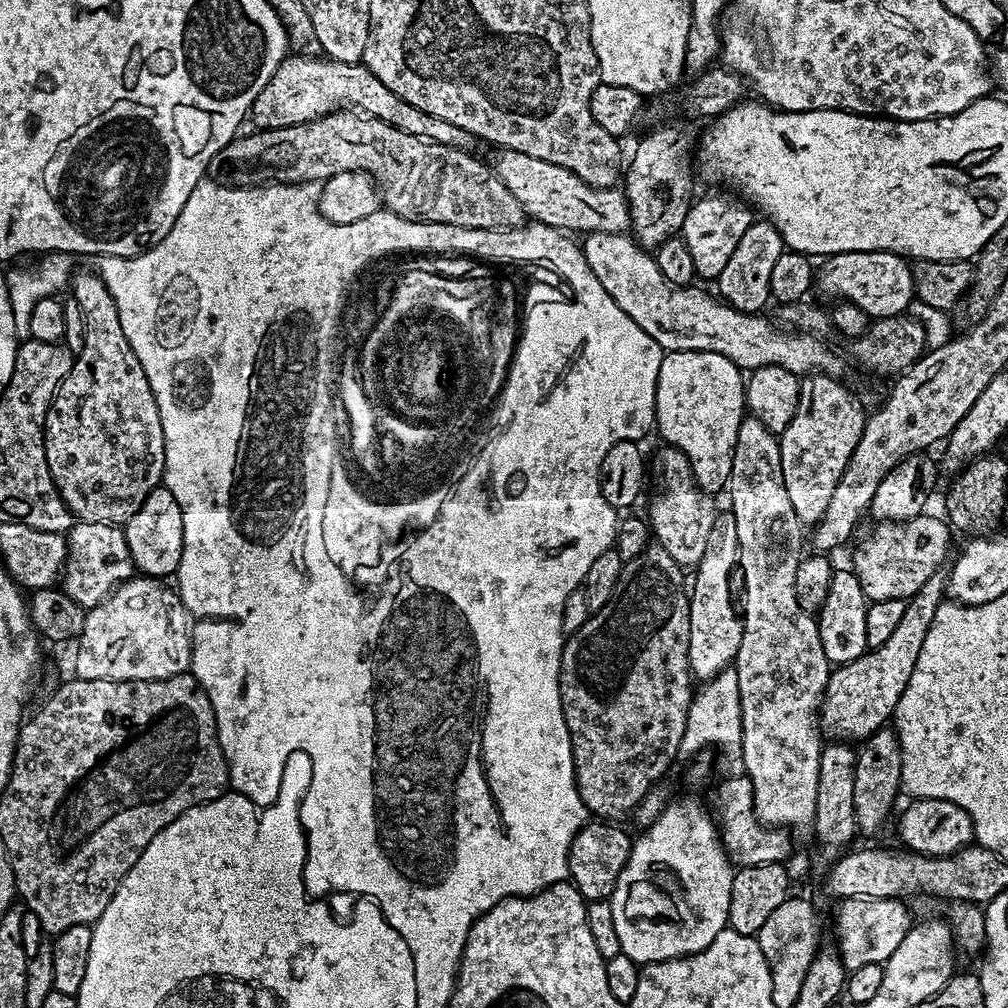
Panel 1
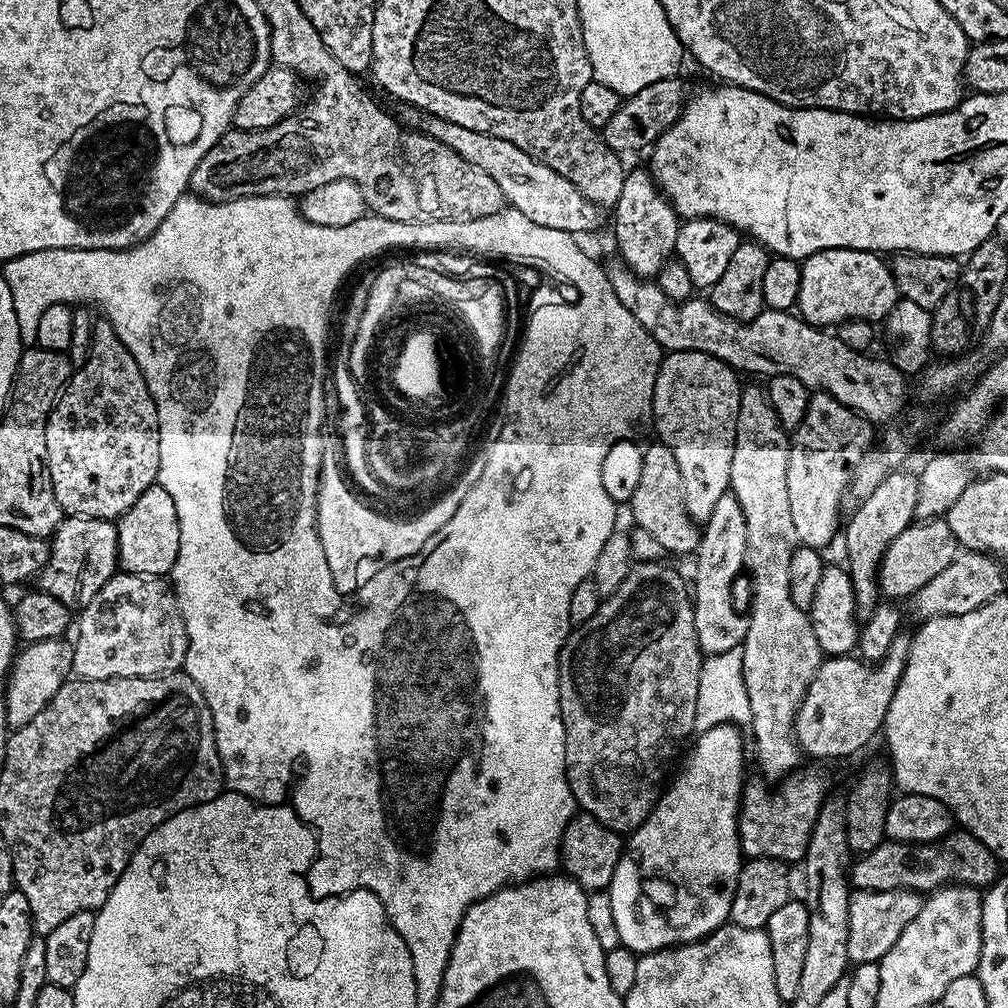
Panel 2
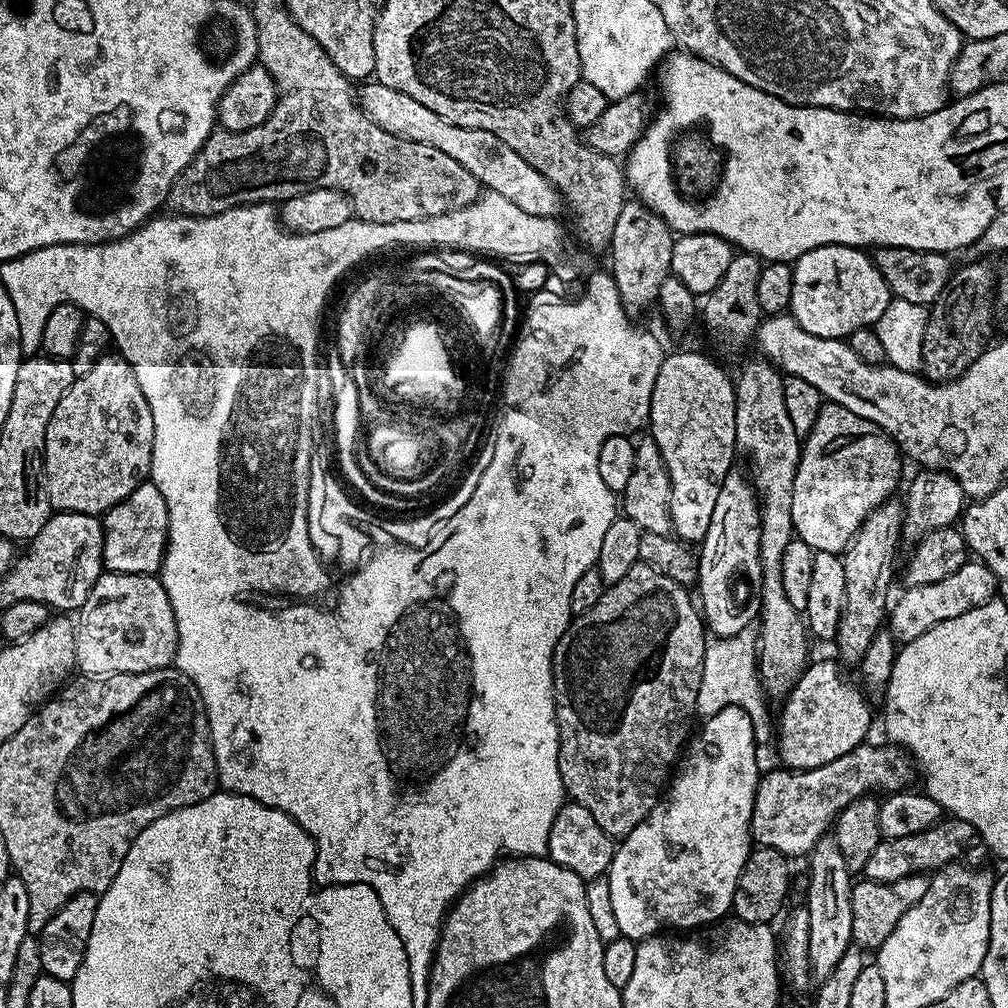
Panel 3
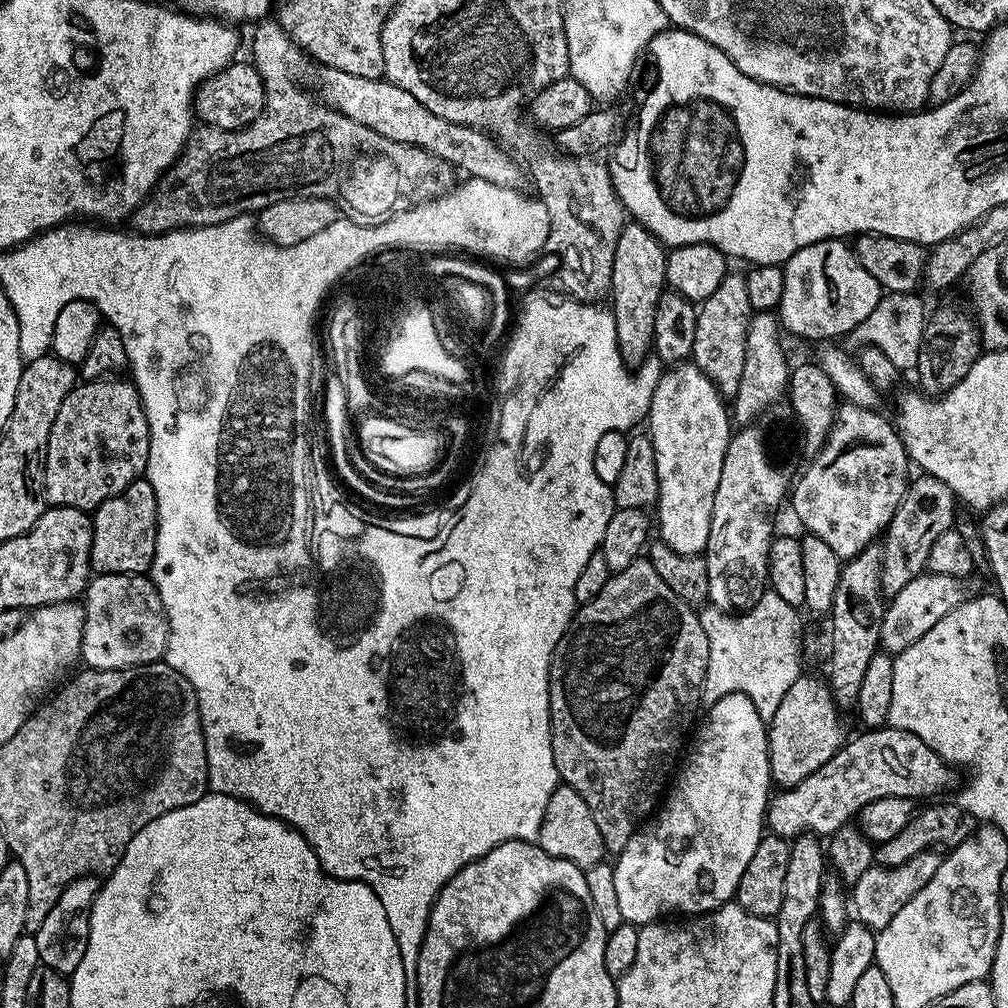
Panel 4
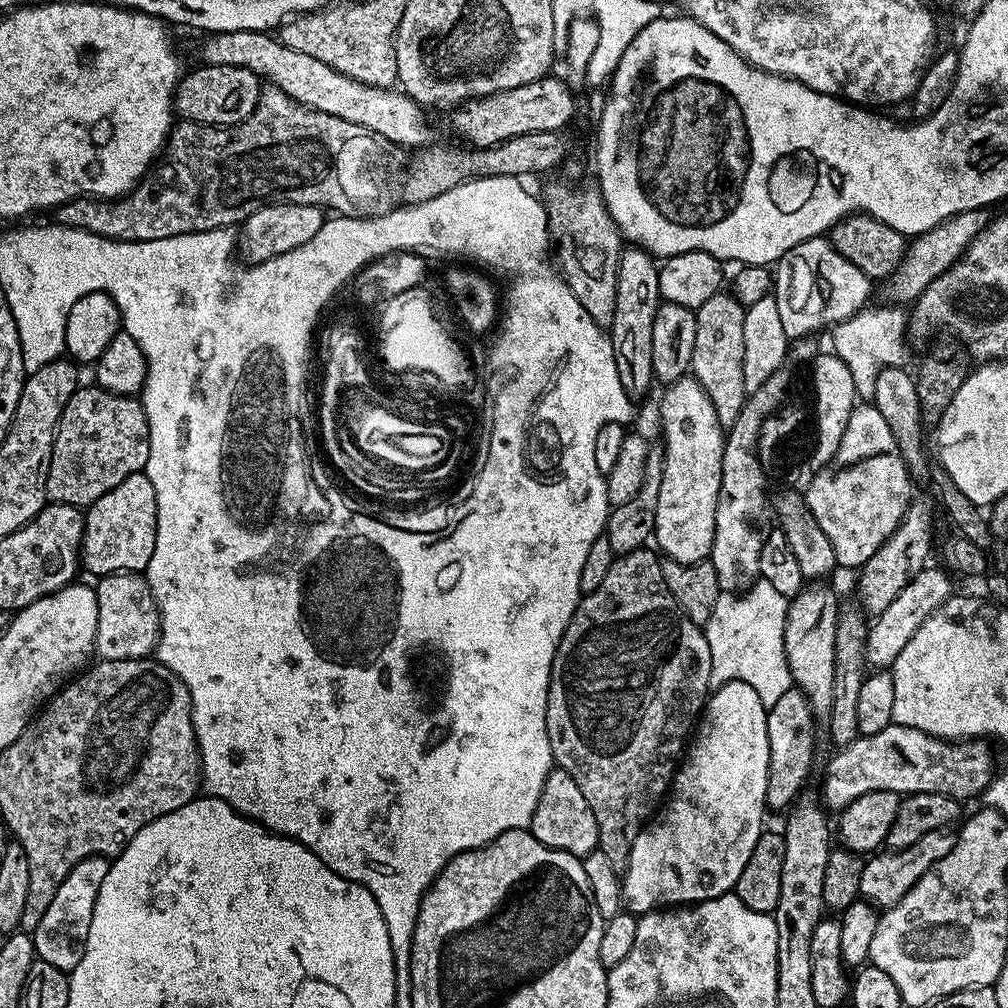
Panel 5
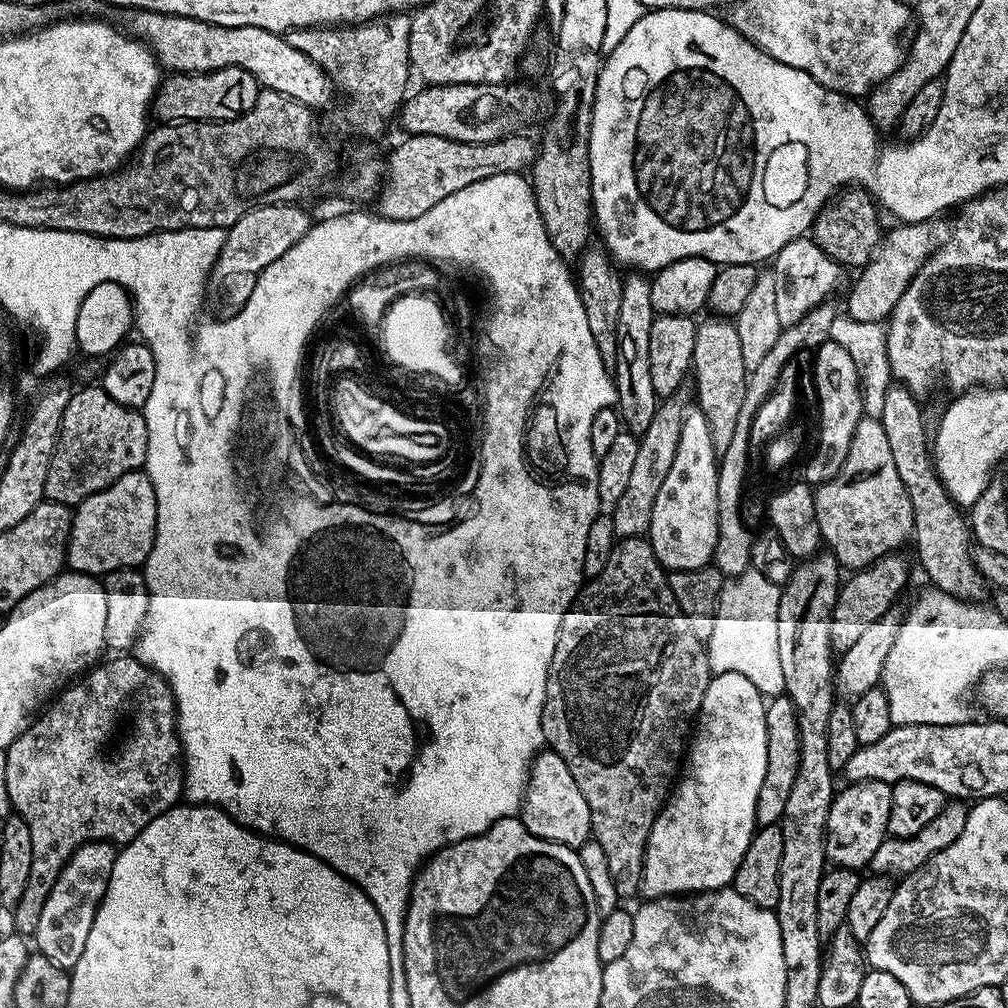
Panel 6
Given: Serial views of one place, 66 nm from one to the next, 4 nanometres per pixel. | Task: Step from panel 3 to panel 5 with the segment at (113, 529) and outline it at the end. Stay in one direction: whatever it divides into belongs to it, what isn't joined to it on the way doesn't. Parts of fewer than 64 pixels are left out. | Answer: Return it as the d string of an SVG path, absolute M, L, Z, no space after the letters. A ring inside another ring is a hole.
M147 471L135 472L130 474L130 478L126 478L118 486L114 486L114 490L110 490L106 494L102 494L102 498L98 498L94 503L87 505L84 512L84 533L82 534L82 542L80 543L80 564L88 572L93 572L93 577L111 576L114 572L134 572L144 574L148 571L148 563L154 554L154 542L158 534L158 498L154 490L154 482L150 482Z

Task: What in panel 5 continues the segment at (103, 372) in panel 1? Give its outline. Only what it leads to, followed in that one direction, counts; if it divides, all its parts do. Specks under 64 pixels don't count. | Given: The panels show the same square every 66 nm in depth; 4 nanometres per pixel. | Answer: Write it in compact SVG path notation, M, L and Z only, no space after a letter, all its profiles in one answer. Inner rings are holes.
M99 386L91 387L77 387L76 393L70 397L62 410L62 418L52 443L52 457L46 478L48 500L54 504L72 504L76 508L83 509L98 498L102 498L102 494L114 490L114 486L130 478L130 474L143 472L148 466L150 442L148 419L144 413L143 403L131 396L119 396L107 392Z

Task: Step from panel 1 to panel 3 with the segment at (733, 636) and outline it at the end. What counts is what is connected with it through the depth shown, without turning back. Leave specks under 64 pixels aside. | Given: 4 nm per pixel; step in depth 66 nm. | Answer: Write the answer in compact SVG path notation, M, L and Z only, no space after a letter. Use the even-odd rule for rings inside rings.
M732 470L728 473L728 476L726 479L722 482L722 486L718 490L718 502L716 505L714 505L714 514L710 518L710 530L706 530L706 538L702 543L699 545L698 548L698 559L700 561L700 575L698 577L698 589L700 588L700 600L698 596L698 604L699 607L702 609L702 619L707 625L709 629L712 628L717 637L721 636L737 636L740 632L745 631L749 627L748 623L753 623L754 620L754 612L752 609L752 612L748 608L739 608L738 605L736 605L736 596L734 593L732 593L732 583L735 582L736 576L740 576L745 572L746 575L749 576L750 579L752 579L752 582L759 581L760 578L760 502L758 499L758 493L755 488L752 486L751 479L747 475L744 476L742 473L738 472L738 470Z

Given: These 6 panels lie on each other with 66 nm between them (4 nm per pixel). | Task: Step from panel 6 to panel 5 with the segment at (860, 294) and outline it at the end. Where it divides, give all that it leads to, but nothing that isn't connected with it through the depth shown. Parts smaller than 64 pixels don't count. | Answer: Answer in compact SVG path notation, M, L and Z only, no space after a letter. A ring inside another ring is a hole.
M983 211L963 212L957 216L951 216L945 224L940 224L934 230L923 232L911 241L903 262L889 277L885 285L889 301L899 305L913 303L917 297L924 293L926 286L934 282L950 266L963 257L965 250L972 245L972 239L984 228L986 216Z

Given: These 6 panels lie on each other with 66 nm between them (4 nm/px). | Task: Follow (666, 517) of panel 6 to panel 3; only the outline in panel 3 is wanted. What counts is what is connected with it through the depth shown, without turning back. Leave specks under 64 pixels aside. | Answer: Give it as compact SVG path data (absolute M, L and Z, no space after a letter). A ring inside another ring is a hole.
M676 352L665 355L662 366L658 370L658 378L654 382L654 394L650 402L650 414L648 415L648 424L652 432L650 439L656 443L658 450L662 454L662 462L666 462L666 470L670 478L670 518L672 519L672 532L679 539L687 542L689 545L699 545L706 538L706 530L710 530L710 518L714 514L714 505L718 502L718 490L722 482L733 469L732 459L738 456L736 447L736 385L733 377L727 376L714 361L708 356L703 356L700 352Z

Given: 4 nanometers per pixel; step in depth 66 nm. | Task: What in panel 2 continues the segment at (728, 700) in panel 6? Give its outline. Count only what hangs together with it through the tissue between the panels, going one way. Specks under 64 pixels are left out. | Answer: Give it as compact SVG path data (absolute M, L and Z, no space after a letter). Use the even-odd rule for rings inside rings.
M719 724L710 730L699 733L695 737L696 745L688 752L688 761L680 768L676 781L667 785L666 791L652 807L652 812L645 818L644 825L627 837L626 847L620 855L618 866L614 870L611 886L606 890L610 898L610 906L614 906L614 922L618 925L618 938L623 947L631 952L643 954L657 952L663 948L674 948L678 944L693 944L711 934L716 928L722 927L732 915L732 899L738 882L738 874L742 867L742 853L740 851L740 830L738 817L740 815L740 794L744 790L746 775L744 776L744 740L740 737L741 729L734 724Z

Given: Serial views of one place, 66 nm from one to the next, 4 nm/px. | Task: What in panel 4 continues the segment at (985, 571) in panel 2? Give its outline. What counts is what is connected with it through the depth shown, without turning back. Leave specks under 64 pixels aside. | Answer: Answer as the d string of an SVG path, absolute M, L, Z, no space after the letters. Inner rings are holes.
M925 571L924 575L914 578L898 594L887 601L882 618L882 634L880 635L880 648L889 654L905 652L926 630L930 630L954 606L958 606L966 599L966 586L964 580L959 580L946 574L934 574Z

